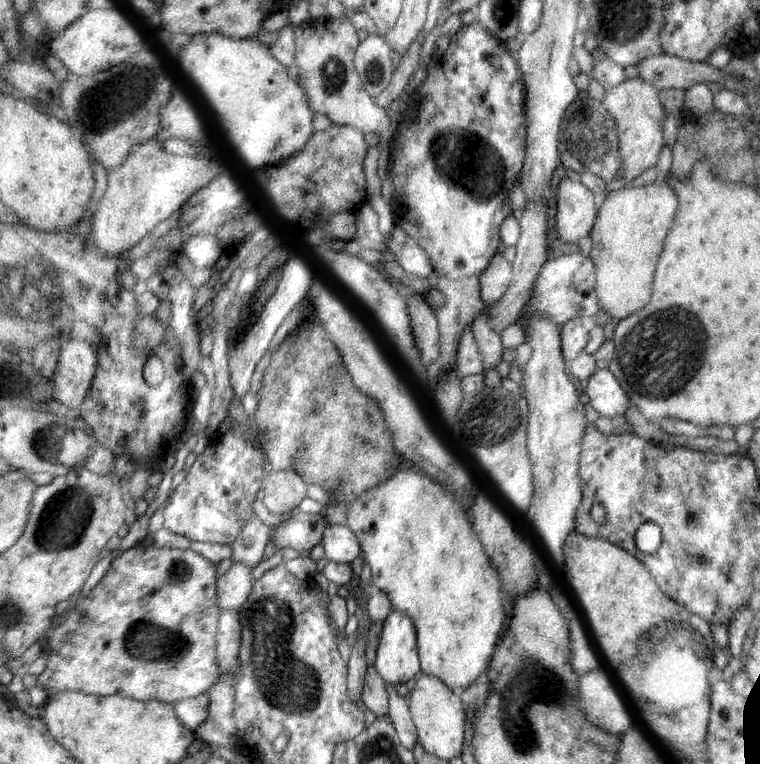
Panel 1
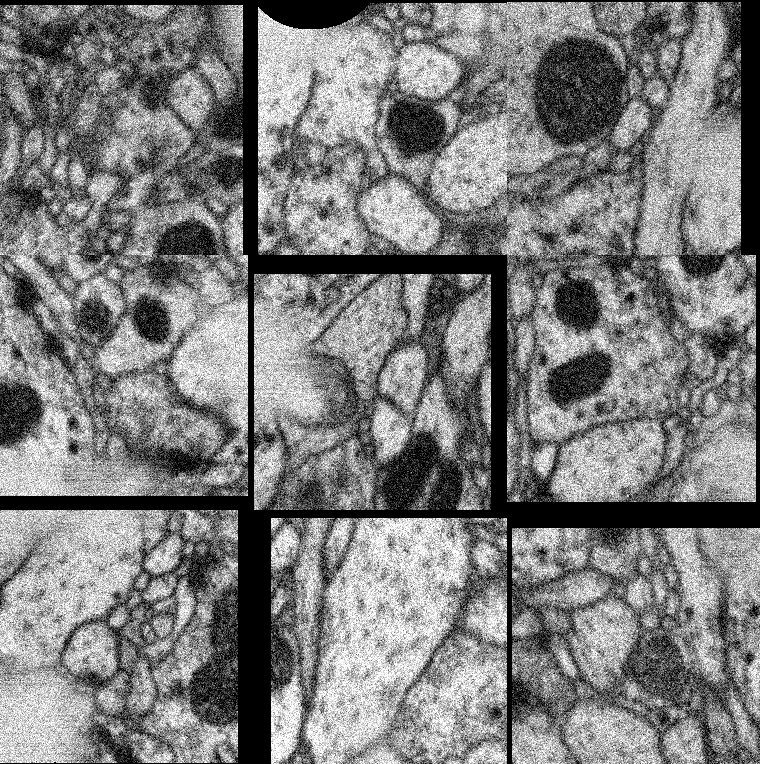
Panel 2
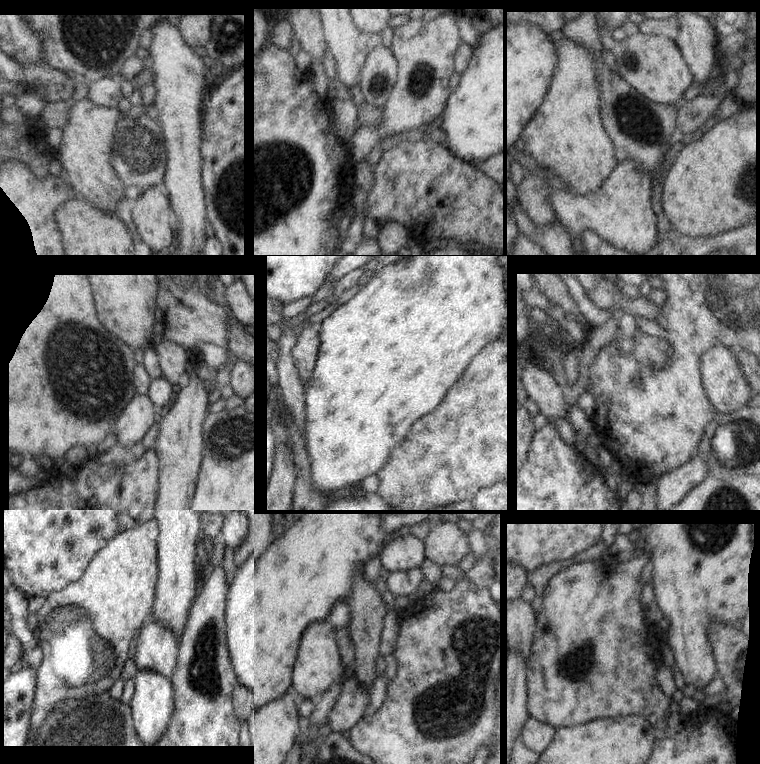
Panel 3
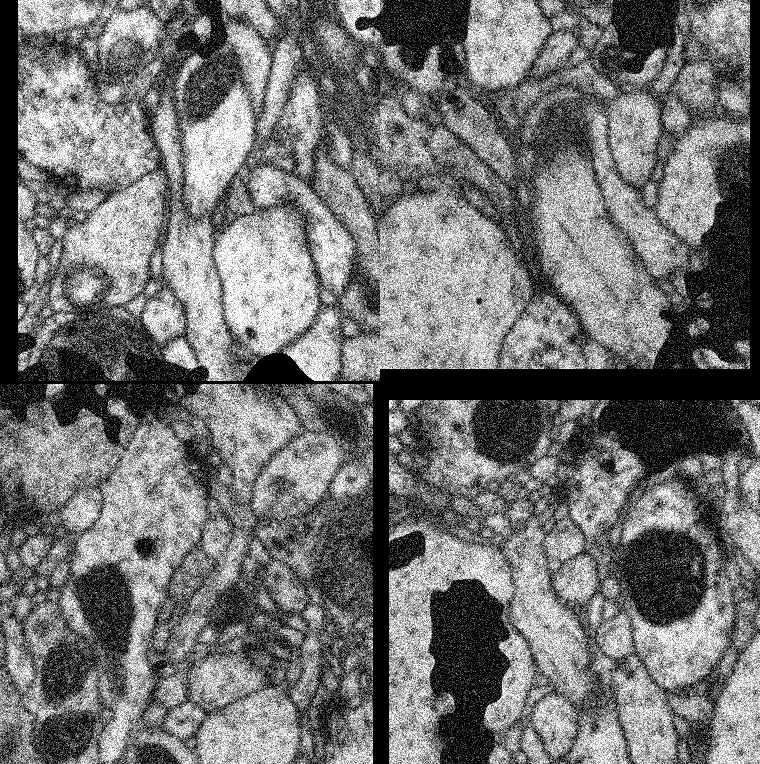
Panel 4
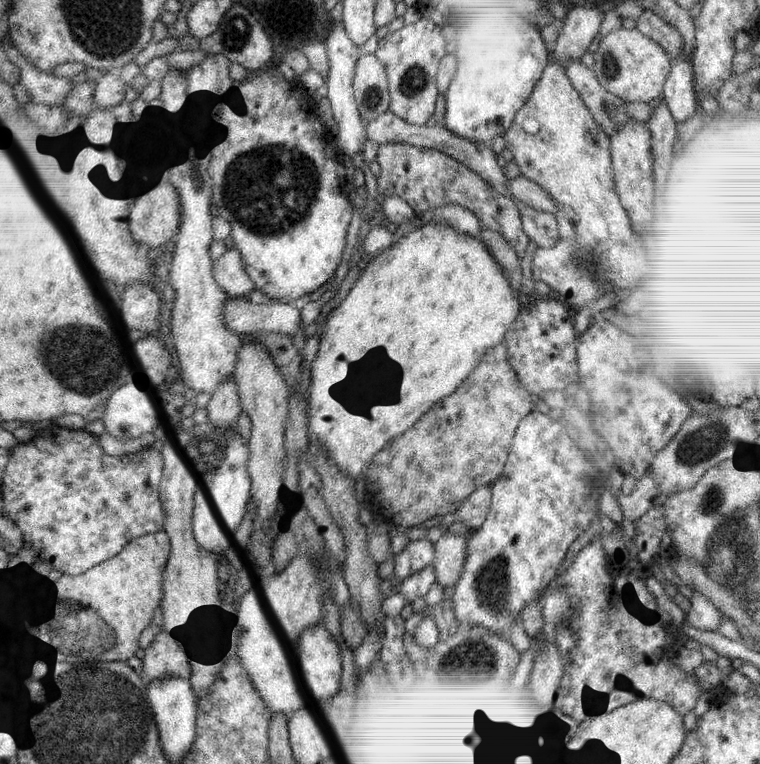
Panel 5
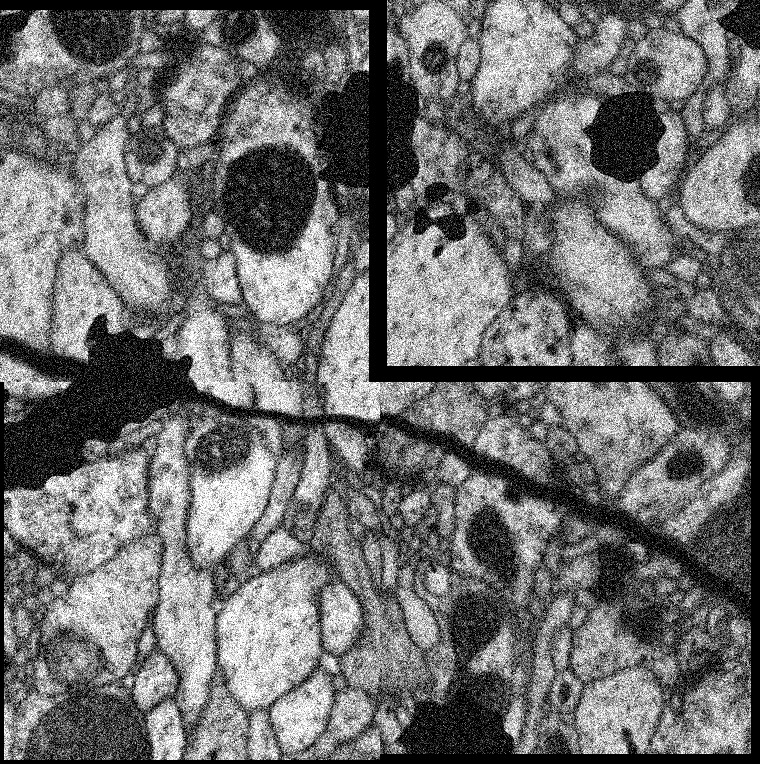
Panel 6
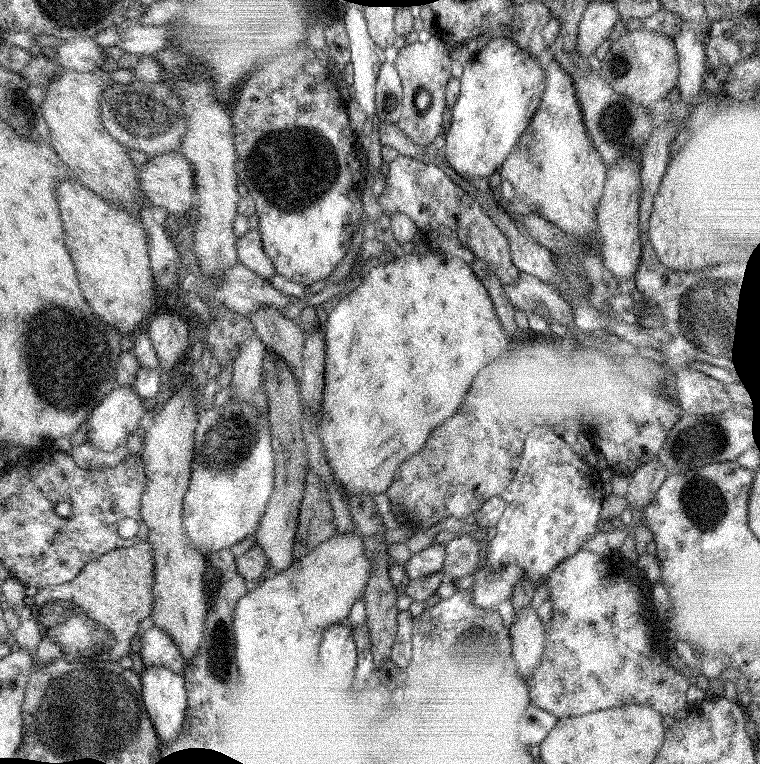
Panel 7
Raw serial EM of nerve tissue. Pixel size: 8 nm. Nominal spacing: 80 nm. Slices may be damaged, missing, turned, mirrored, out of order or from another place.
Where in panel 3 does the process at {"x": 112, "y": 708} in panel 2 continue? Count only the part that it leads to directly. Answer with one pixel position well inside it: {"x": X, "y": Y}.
{"x": 352, "y": 700}

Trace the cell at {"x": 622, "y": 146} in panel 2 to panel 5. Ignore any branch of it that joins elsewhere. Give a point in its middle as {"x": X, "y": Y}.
{"x": 133, "y": 410}

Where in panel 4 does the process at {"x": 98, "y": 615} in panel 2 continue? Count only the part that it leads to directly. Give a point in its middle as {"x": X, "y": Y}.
{"x": 267, "y": 282}

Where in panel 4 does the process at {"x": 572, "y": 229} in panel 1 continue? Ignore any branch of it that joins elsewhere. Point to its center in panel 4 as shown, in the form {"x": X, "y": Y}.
{"x": 573, "y": 582}

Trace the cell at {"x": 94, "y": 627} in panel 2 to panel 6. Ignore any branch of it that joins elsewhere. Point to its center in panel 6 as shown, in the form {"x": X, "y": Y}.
{"x": 339, "y": 611}

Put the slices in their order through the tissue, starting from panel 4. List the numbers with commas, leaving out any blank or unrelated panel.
4, 6, 5, 7, 3, 1, 2

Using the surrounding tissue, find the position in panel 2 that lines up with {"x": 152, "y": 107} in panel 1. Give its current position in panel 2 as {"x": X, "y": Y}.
{"x": 384, "y": 135}

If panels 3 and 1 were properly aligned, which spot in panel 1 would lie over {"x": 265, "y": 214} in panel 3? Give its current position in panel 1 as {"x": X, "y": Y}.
{"x": 468, "y": 195}

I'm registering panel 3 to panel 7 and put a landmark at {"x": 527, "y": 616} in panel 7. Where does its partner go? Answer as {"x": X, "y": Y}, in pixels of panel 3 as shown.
{"x": 521, "y": 623}

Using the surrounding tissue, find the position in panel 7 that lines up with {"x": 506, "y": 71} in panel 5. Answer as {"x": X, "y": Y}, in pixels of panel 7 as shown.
{"x": 508, "y": 100}

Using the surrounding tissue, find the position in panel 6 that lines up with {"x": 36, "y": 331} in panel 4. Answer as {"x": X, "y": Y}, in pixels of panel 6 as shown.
{"x": 21, "y": 718}

